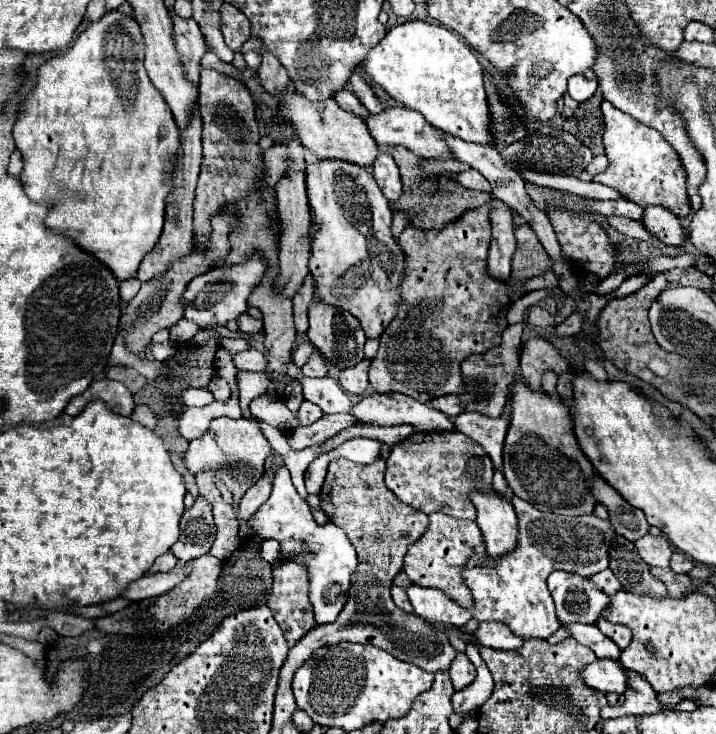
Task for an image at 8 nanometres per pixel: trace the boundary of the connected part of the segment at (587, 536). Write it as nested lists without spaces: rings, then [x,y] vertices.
[[[512,498],[516,516],[518,516],[518,544],[514,552],[508,552],[500,558],[488,558],[482,564],[478,554],[468,558],[462,578],[464,584],[472,592],[474,606],[472,610],[464,610],[448,594],[442,590],[410,586],[408,598],[413,606],[413,611],[418,616],[430,622],[452,624],[457,627],[465,625],[470,618],[482,620],[496,620],[506,624],[516,636],[528,638],[542,638],[546,640],[552,636],[560,622],[554,612],[552,596],[546,588],[546,578],[554,570],[574,572],[580,576],[592,576],[608,568],[610,554],[608,548],[612,543],[614,528],[610,520],[602,520],[592,516],[576,516],[576,518],[560,518],[552,512],[540,512],[532,504],[524,502],[522,498]]]

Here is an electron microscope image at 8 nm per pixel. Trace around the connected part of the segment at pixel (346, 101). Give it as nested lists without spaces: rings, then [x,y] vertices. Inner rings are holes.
[[[342,90],[342,92],[338,92],[338,96],[334,98],[346,112],[352,112],[352,114],[356,114],[356,116],[360,116],[360,118],[368,118],[370,116],[370,112],[366,110],[366,106],[350,92],[350,90]]]

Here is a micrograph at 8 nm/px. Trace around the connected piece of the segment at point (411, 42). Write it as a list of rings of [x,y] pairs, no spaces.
[[[422,20],[398,24],[370,50],[364,70],[392,98],[420,112],[432,126],[468,142],[492,144],[484,70],[476,54],[452,30]]]

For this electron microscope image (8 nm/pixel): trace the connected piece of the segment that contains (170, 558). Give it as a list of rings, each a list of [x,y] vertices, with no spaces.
[[[166,552],[166,554],[162,554],[160,558],[156,558],[156,562],[152,564],[150,572],[152,572],[152,574],[156,574],[156,572],[170,572],[170,570],[176,566],[176,562],[178,562],[178,558],[176,558],[172,552]]]

